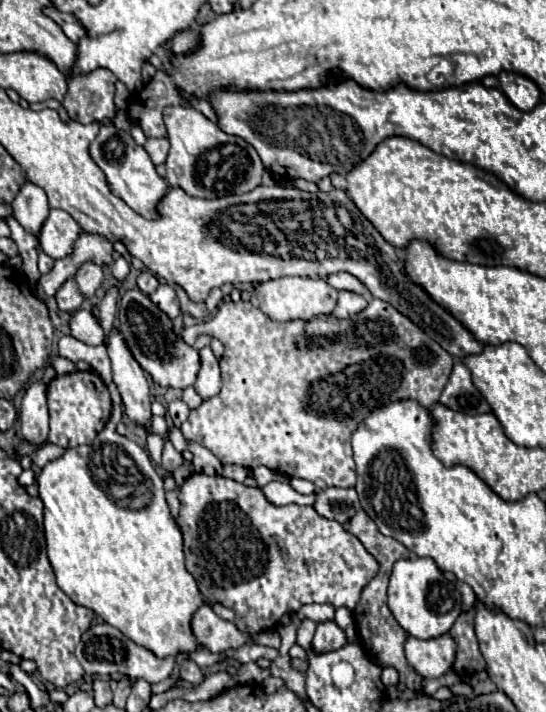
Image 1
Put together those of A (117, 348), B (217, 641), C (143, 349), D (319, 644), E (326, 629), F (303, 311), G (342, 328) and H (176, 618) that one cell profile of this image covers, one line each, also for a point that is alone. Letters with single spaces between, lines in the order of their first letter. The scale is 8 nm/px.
A
B
C
D E
F
G
H

